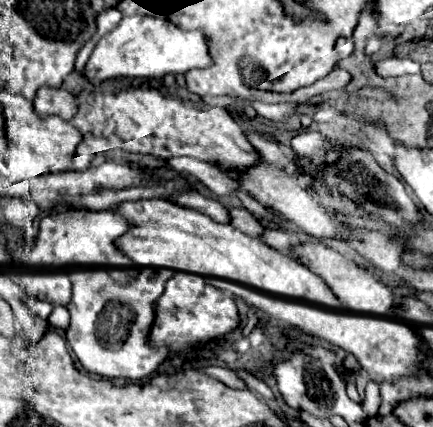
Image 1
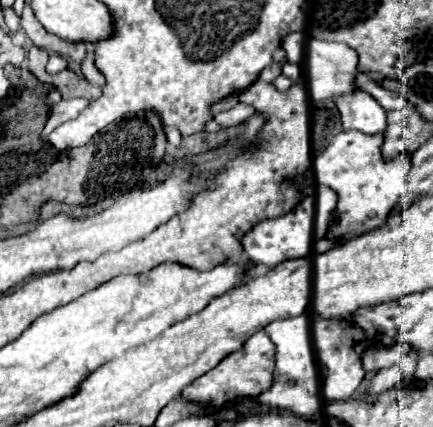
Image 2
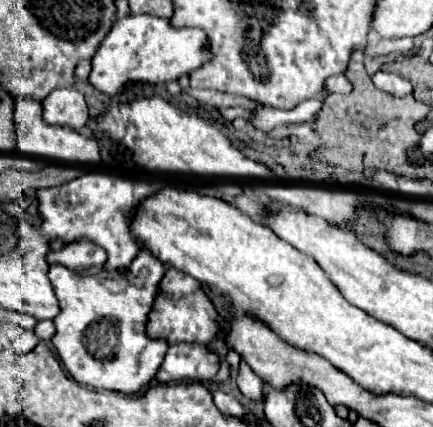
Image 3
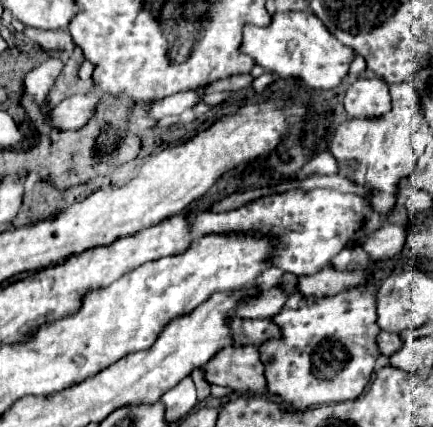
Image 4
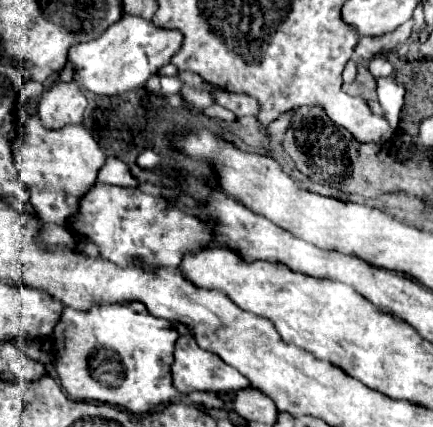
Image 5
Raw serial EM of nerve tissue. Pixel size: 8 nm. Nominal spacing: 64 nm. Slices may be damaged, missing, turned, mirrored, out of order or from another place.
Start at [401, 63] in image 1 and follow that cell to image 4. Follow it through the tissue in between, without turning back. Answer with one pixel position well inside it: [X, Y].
[38, 81]

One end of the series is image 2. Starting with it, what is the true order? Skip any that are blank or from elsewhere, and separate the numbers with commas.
2, 5, 4, 3, 1

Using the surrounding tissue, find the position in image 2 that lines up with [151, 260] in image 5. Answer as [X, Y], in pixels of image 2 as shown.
[298, 260]

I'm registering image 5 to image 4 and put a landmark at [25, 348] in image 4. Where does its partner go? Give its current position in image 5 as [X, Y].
[407, 348]

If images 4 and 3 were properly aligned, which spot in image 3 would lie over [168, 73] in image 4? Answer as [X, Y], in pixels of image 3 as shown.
[264, 86]

